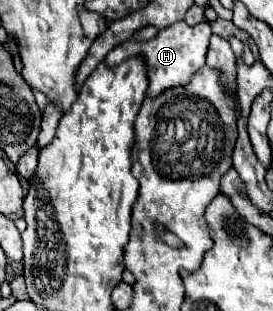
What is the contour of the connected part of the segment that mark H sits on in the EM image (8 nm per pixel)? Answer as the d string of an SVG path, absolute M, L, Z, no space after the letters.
M184 21L174 23L162 31L150 41L138 41L138 39L128 39L126 43L118 45L108 53L104 59L106 65L118 65L120 61L128 57L142 57L146 63L146 73L148 73L148 97L158 97L158 93L164 93L164 89L172 87L184 87L192 79L192 75L206 65L206 51L208 51L208 41L210 41L210 25L206 21L190 27Z

